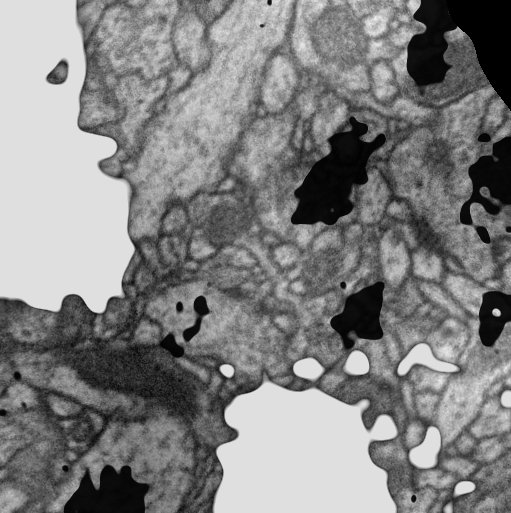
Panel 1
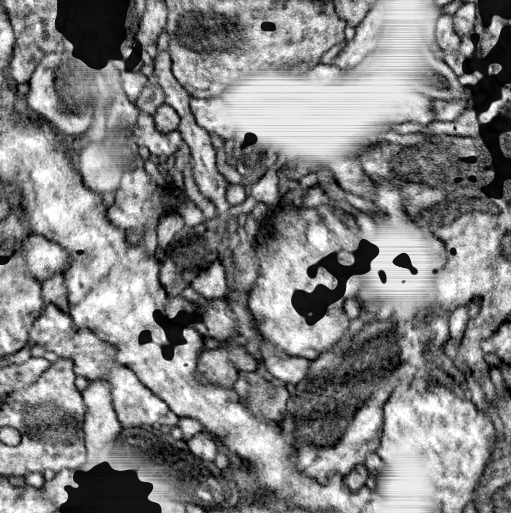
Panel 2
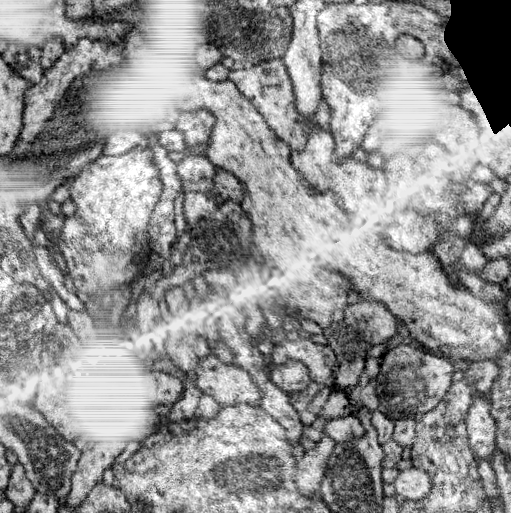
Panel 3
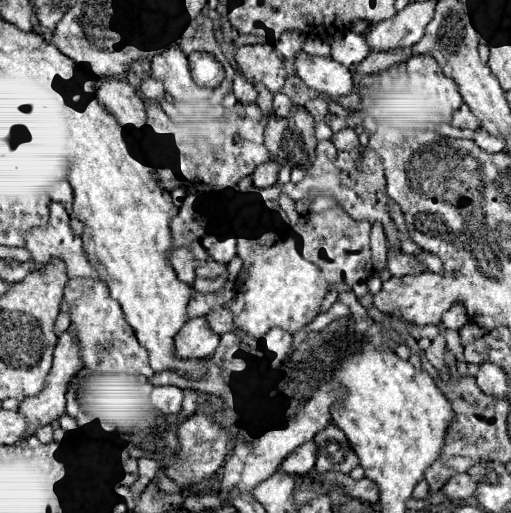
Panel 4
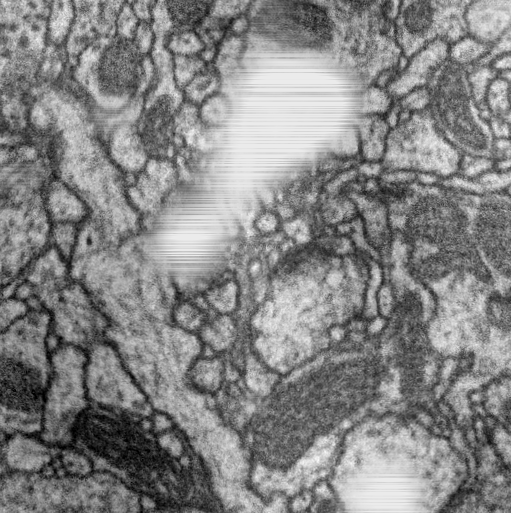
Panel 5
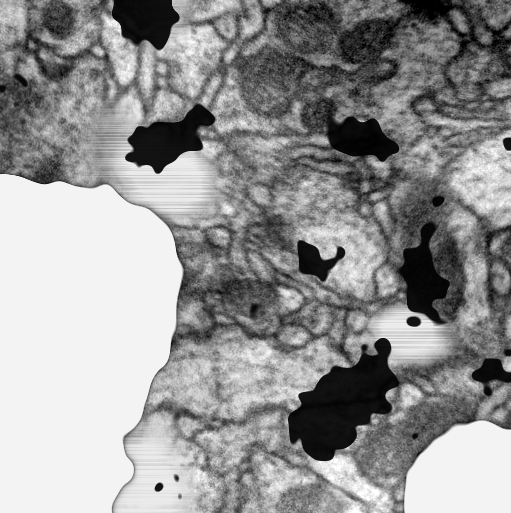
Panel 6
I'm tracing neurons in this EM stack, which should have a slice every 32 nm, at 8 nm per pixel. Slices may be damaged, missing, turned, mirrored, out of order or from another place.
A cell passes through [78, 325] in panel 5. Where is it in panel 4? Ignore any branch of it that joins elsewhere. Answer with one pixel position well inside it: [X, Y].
[54, 240]

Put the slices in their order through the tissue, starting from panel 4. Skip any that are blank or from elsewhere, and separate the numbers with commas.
4, 1, 6, 3, 2, 5

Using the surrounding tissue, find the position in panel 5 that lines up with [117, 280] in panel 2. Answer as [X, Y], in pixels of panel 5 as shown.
[127, 256]

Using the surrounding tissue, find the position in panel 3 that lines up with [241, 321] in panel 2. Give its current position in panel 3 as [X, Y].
[169, 173]

